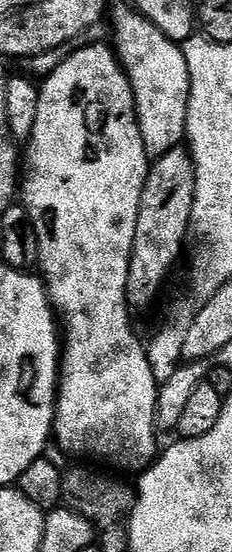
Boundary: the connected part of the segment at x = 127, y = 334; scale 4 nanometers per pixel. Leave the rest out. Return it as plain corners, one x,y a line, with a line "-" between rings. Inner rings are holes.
88,43
78,45
71,55
63,58
62,64
45,76
40,83
40,105
36,109
36,125
32,125
32,133
25,144
24,170
20,175
20,203
32,217
32,225
36,225
36,237
40,241
40,257
38,267
41,278
46,284
50,302
61,322
64,324
64,350
60,355
60,382
58,398
54,408
53,438
70,455
79,455
79,460
95,459
98,463
107,463
110,467
119,467
122,471
141,473
158,458
158,388
160,384
154,379
152,365
146,356
144,343
138,340
134,332
134,323
130,320
132,308
126,301
126,286
130,272
132,245
136,241
136,217
140,213
140,193
144,193
144,181
150,172
151,156
146,154
144,141
138,124
138,114
134,108
132,85
126,76
126,70
118,59
118,53
113,46
106,43

